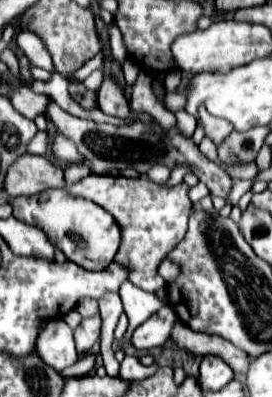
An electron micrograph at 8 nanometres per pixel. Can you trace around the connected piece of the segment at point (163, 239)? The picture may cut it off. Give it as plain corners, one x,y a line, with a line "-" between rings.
89,174
79,184
71,186
69,192
73,196
93,200
115,218
121,230
121,246
113,260
129,270
129,282
145,292
157,292
163,288
165,280
157,276
157,268
161,260
185,238
191,214
191,200
187,196
189,186
185,182
177,186
161,186
147,178

